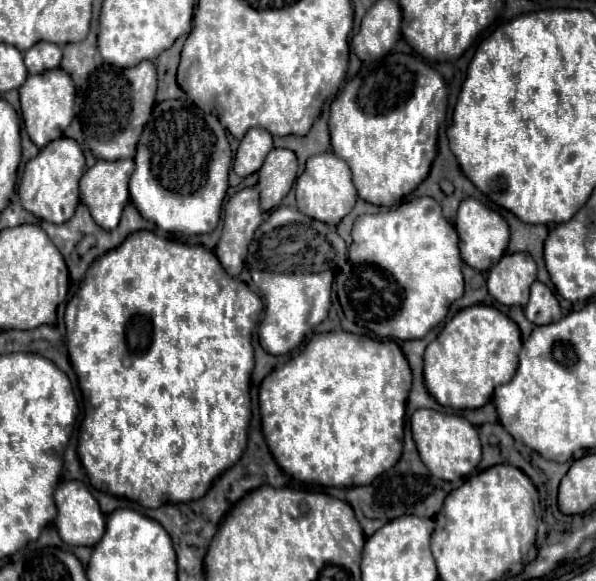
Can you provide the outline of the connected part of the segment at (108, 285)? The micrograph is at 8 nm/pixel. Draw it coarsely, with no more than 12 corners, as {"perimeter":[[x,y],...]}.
{"perimeter":[[130,233],[67,302],[94,489],[242,457],[260,297]]}

